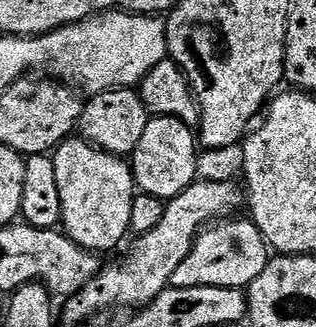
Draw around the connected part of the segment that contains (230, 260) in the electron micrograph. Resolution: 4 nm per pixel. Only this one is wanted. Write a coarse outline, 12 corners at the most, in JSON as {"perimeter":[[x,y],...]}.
{"perimeter":[[252,220],[206,228],[171,282],[245,289],[271,250]]}

